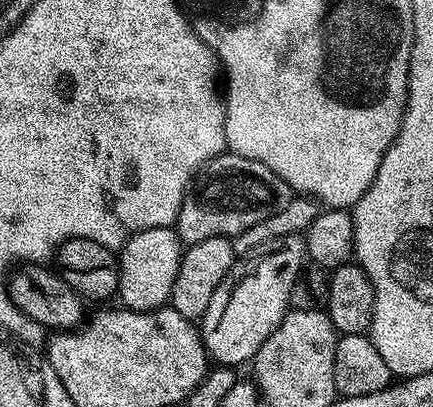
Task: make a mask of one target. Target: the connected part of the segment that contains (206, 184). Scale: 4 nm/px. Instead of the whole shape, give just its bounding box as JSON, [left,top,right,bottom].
[176,153,291,245]

